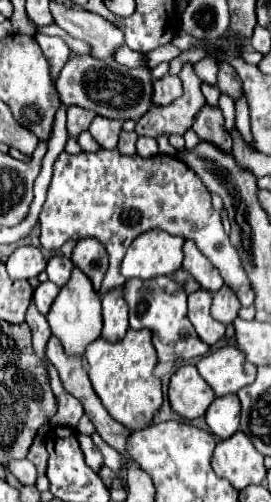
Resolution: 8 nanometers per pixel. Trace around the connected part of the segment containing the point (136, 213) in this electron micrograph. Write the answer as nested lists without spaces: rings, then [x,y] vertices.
[[[117,148],[91,154],[79,152],[75,156],[61,152],[55,162],[53,180],[39,220],[41,246],[47,250],[59,250],[67,240],[79,242],[83,238],[95,238],[107,248],[109,270],[99,294],[125,284],[125,278],[119,272],[119,264],[129,244],[139,234],[161,228],[169,234],[193,238],[197,242],[197,248],[215,264],[225,284],[235,290],[241,304],[253,306],[255,292],[243,270],[237,250],[223,230],[219,212],[215,212],[211,204],[209,190],[191,168],[187,168],[173,156],[125,156]]]

